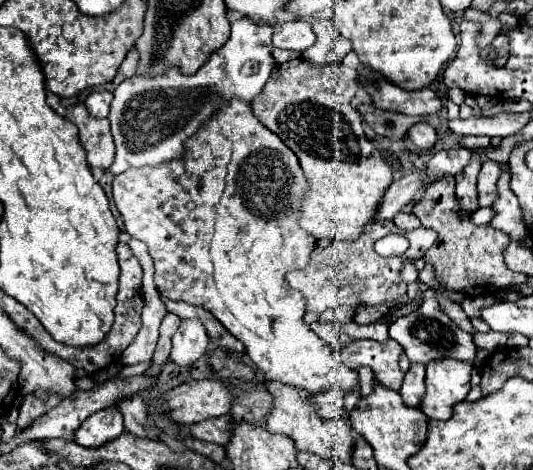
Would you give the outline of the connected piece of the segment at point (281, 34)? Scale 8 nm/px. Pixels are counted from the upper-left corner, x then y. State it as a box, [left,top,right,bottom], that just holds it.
[272,20,316,52]

